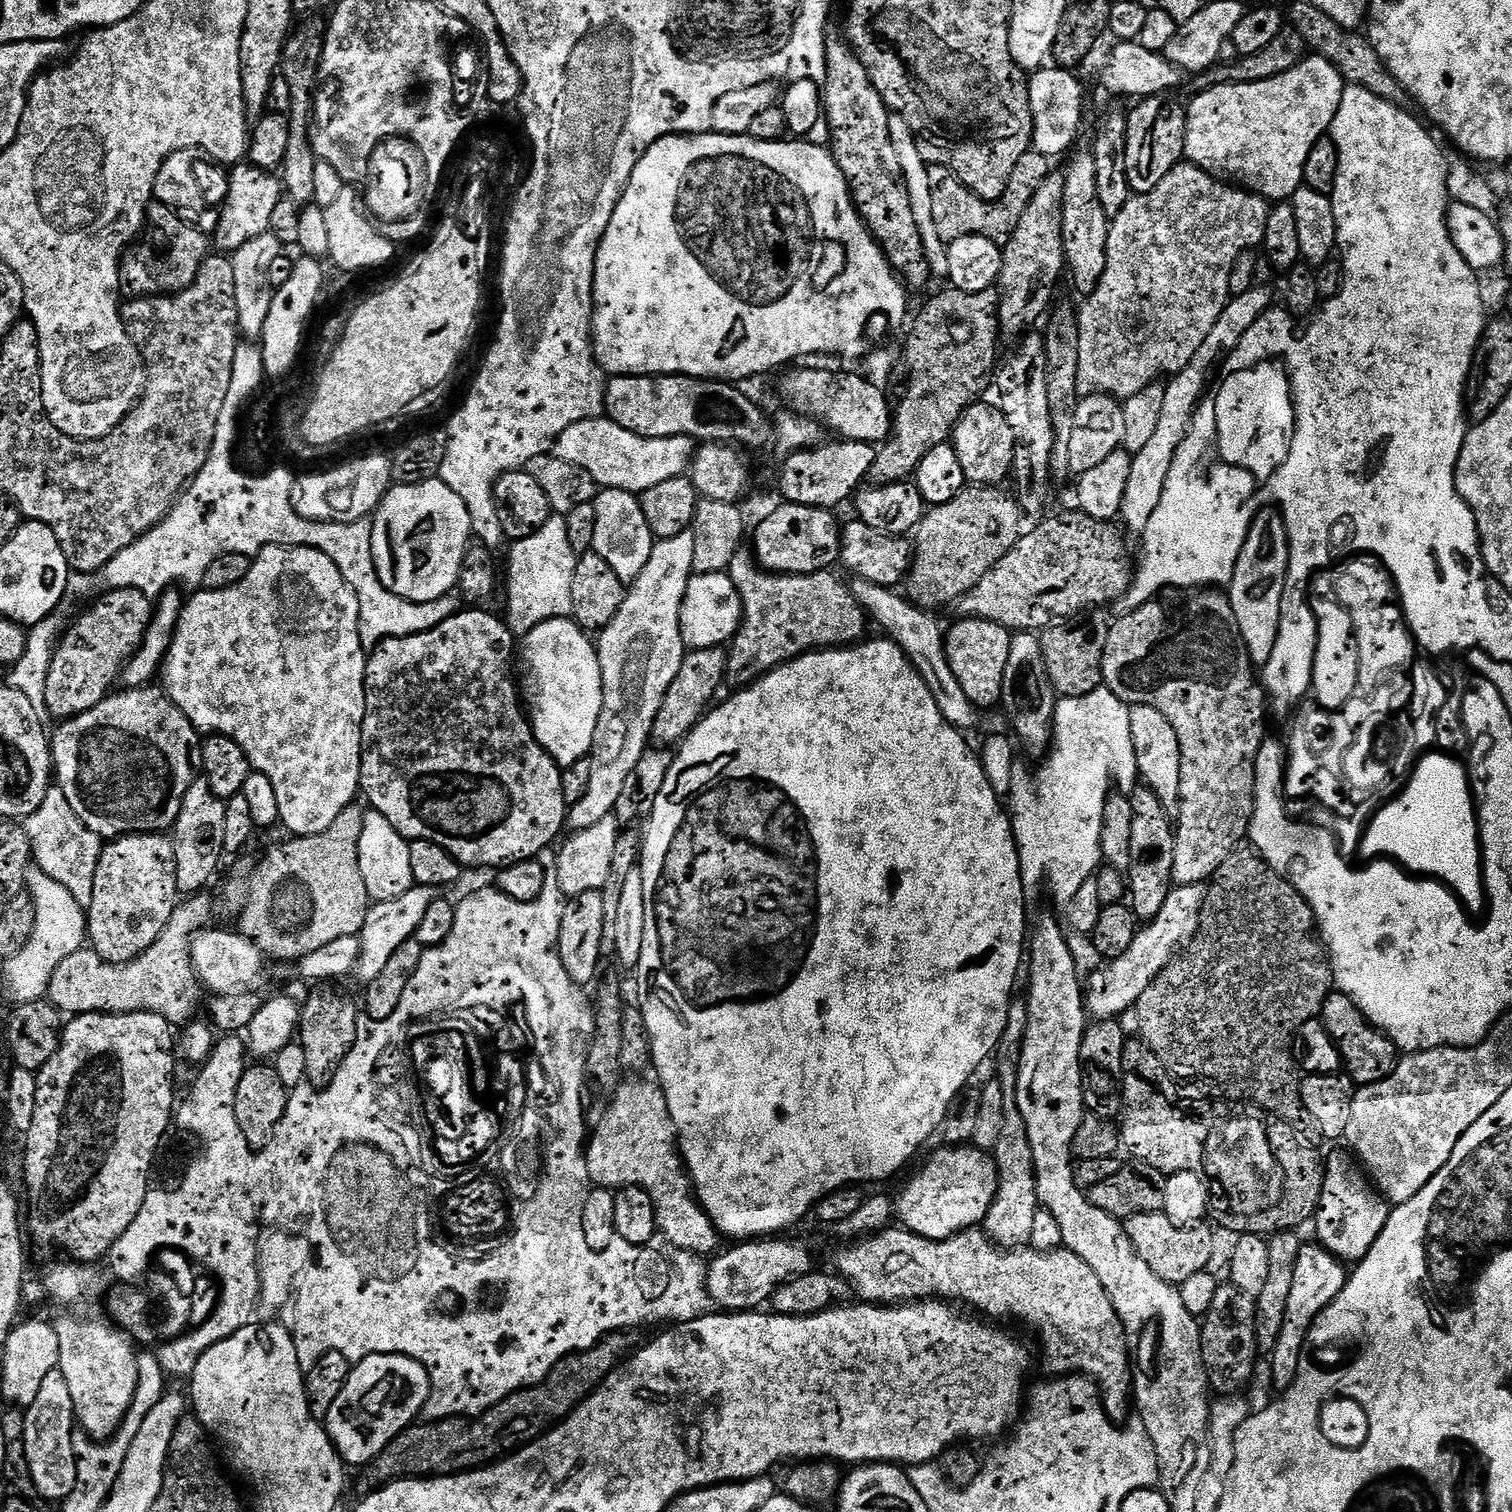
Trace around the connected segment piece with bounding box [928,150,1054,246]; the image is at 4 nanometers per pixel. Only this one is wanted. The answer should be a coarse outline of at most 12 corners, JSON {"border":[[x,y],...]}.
{"border":[[1029,150],[983,200],[946,166],[928,170],[938,238],[1008,244],[1053,168]]}

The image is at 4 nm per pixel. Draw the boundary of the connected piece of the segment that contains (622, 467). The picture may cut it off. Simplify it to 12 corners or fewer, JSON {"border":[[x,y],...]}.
{"border":[[597,418],[550,452],[601,489],[639,494],[692,467],[689,436],[651,440]]}

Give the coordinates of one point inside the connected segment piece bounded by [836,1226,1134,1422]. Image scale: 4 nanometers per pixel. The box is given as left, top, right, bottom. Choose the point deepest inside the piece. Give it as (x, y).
(1055, 1293)

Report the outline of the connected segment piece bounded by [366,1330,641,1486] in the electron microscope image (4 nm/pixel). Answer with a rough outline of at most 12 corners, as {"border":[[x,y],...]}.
{"border":[[608,1333],[479,1416],[412,1424],[373,1485],[456,1476],[543,1436],[641,1343]]}

